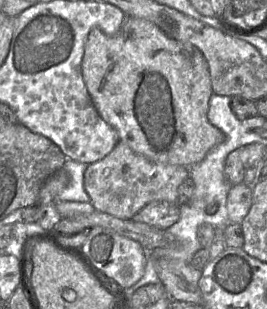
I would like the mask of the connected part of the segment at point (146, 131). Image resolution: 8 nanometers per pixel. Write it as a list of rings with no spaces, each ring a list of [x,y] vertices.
[[[127,17],[114,35],[107,35],[98,28],[91,29],[84,46],[81,73],[99,115],[117,131],[119,140],[153,162],[191,168],[225,141],[225,134],[208,120],[213,91],[202,53],[191,44],[168,38],[148,20]]]

